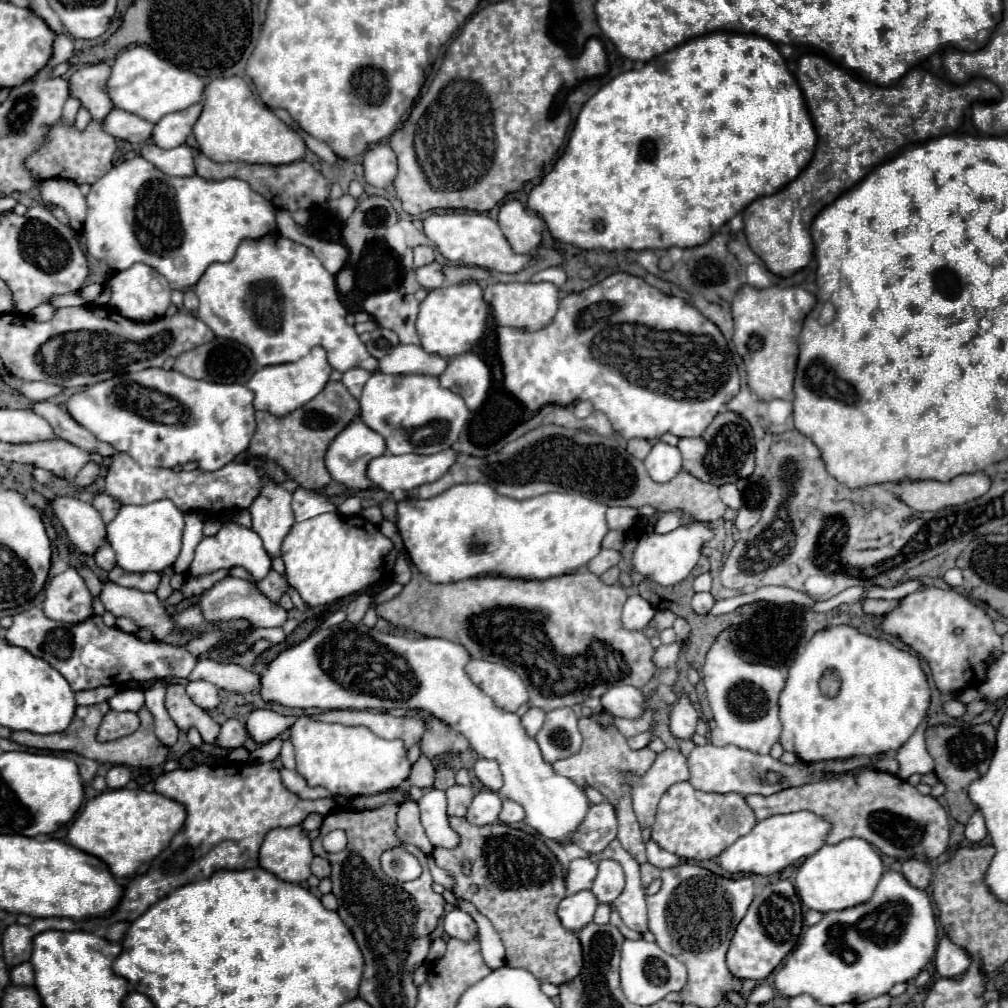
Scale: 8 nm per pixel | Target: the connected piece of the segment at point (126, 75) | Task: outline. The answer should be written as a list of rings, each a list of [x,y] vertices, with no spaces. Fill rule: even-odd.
[[[146,46],[126,48],[116,56],[112,66],[112,76],[108,80],[108,92],[116,108],[138,114],[148,122],[158,122],[162,116],[178,110],[186,110],[188,106],[200,102],[204,98],[204,80],[190,72],[182,70],[162,58],[158,58]]]

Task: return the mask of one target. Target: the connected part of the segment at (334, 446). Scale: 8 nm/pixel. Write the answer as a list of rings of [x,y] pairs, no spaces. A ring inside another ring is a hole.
[[[356,416],[328,446],[328,452],[326,452],[326,468],[330,472],[330,476],[340,482],[340,484],[346,484],[346,488],[370,488],[370,480],[366,480],[366,464],[374,458],[374,456],[380,456],[386,452],[386,446],[384,446],[384,440],[378,432],[374,432],[372,428],[368,428],[360,416]]]

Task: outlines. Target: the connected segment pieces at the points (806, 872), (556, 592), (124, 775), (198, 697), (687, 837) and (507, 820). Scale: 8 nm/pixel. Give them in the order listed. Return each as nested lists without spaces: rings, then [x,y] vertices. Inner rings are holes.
[[[848,838],[834,846],[824,844],[816,854],[804,860],[804,864],[796,872],[796,892],[806,908],[818,912],[846,910],[868,902],[882,874],[884,864],[872,844],[868,844],[866,840]]]
[[[416,572],[404,590],[388,602],[376,604],[376,614],[396,628],[414,630],[422,636],[436,636],[456,644],[462,644],[472,658],[498,662],[512,666],[512,670],[526,680],[530,694],[530,706],[544,712],[576,706],[588,698],[604,696],[612,686],[630,684],[636,688],[646,686],[654,674],[654,648],[642,632],[630,632],[622,626],[622,606],[628,598],[622,586],[614,586],[614,612],[610,610],[612,586],[598,578],[598,602],[596,602],[596,576],[592,572],[576,572],[548,580],[512,580],[502,576],[482,576],[460,580],[452,584],[430,584]]]
[[[114,766],[106,774],[108,788],[124,788],[130,780],[130,770],[126,766]]]
[[[196,680],[196,682],[188,682],[186,686],[186,692],[188,696],[192,698],[192,702],[204,710],[214,710],[220,702],[218,698],[218,688],[210,682],[204,682],[204,680]]]
[[[678,782],[666,790],[666,796],[658,804],[652,840],[684,860],[712,860],[754,826],[756,816],[742,796],[700,792],[690,782]]]
[[[504,800],[502,802],[502,812],[500,812],[500,822],[502,824],[516,824],[516,822],[522,822],[524,820],[524,808],[514,802],[514,800]]]

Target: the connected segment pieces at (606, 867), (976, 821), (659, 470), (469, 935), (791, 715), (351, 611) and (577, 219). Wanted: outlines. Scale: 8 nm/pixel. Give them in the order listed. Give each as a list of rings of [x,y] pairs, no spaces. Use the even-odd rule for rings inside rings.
[[[602,858],[598,860],[598,876],[594,880],[592,892],[596,894],[598,902],[614,902],[624,888],[624,872],[616,860]]]
[[[974,812],[974,814],[970,816],[964,834],[966,834],[966,840],[970,840],[970,842],[980,842],[980,840],[984,840],[984,836],[986,836],[986,826],[984,826],[984,818],[982,818],[980,812]]]
[[[656,442],[648,458],[644,460],[644,466],[652,480],[670,482],[682,470],[682,456],[678,448],[668,446],[664,442]]]
[[[454,908],[444,916],[444,930],[450,938],[458,938],[462,942],[470,942],[478,936],[478,926],[476,922],[462,910]]]
[[[834,626],[818,632],[800,650],[790,666],[778,704],[784,726],[780,744],[786,752],[796,754],[806,764],[816,760],[844,760],[900,750],[926,716],[930,706],[930,686],[920,668],[920,660],[910,652],[898,650],[886,640],[864,636],[852,626]]]
[[[366,594],[354,598],[354,600],[348,604],[348,608],[346,608],[346,620],[352,622],[352,624],[358,624],[358,622],[364,618],[366,610],[370,608],[370,604],[372,604],[372,598],[366,596]]]
[[[714,32],[706,34],[694,40],[684,42],[682,46],[668,50],[654,60],[646,62],[640,70],[622,72],[616,78],[612,78],[608,84],[604,84],[580,110],[574,130],[570,134],[570,144],[566,146],[566,154],[562,154],[542,182],[532,188],[528,196],[528,208],[540,214],[550,230],[550,234],[564,242],[578,246],[582,250],[666,250],[672,246],[678,248],[694,248],[706,244],[710,236],[718,234],[720,228],[740,214],[748,204],[752,204],[756,198],[770,196],[780,192],[786,184],[790,184],[812,160],[816,150],[816,130],[812,124],[812,118],[808,114],[802,90],[796,82],[796,78],[788,72],[784,58],[776,50],[776,46],[770,40],[762,36],[746,36],[746,34],[732,34],[732,32]]]

